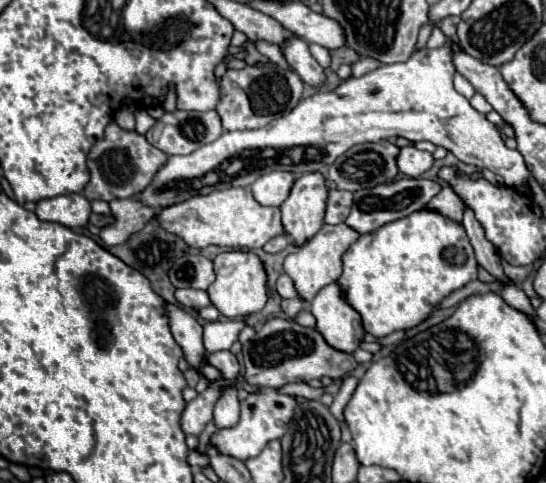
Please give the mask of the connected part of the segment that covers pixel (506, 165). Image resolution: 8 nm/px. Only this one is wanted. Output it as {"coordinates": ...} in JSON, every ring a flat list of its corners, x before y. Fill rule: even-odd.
{"coordinates":[[447,39,443,47,421,49,417,53,413,53,409,57,409,61,405,61,405,63,383,65,363,77,351,77,351,79,343,81,337,89,333,89,329,93,315,93,311,97,305,97,299,101,299,105,291,113,287,113,285,117,279,117,277,121,271,121,267,127,253,129,253,131,225,131,217,141,203,145,189,155,171,155,167,159,167,163,155,173,153,181,139,193,139,201,147,207,161,211,163,207,187,201,197,193,207,195,211,191,221,191,221,189,229,189,229,187,249,187,257,177,271,173,271,171,289,171,297,177,301,173,323,171,341,153,345,153,353,145,377,143,377,141,389,139,389,137,405,137,411,141,431,141,431,143,451,151,463,163,475,165,477,169,489,169,489,171,501,175,505,179,505,185,509,185,509,187,519,187,519,185,527,183,529,171,527,171,527,165,525,165,521,153,517,153,517,149,507,149,501,135,497,133,495,125,489,123,483,113,475,111,469,105,469,101,455,91,455,87,453,87,455,65,453,65,451,45,453,45,453,41],[217,167,225,173,225,181,219,181,217,185,203,187,203,189,191,187,193,179,199,179]]}

